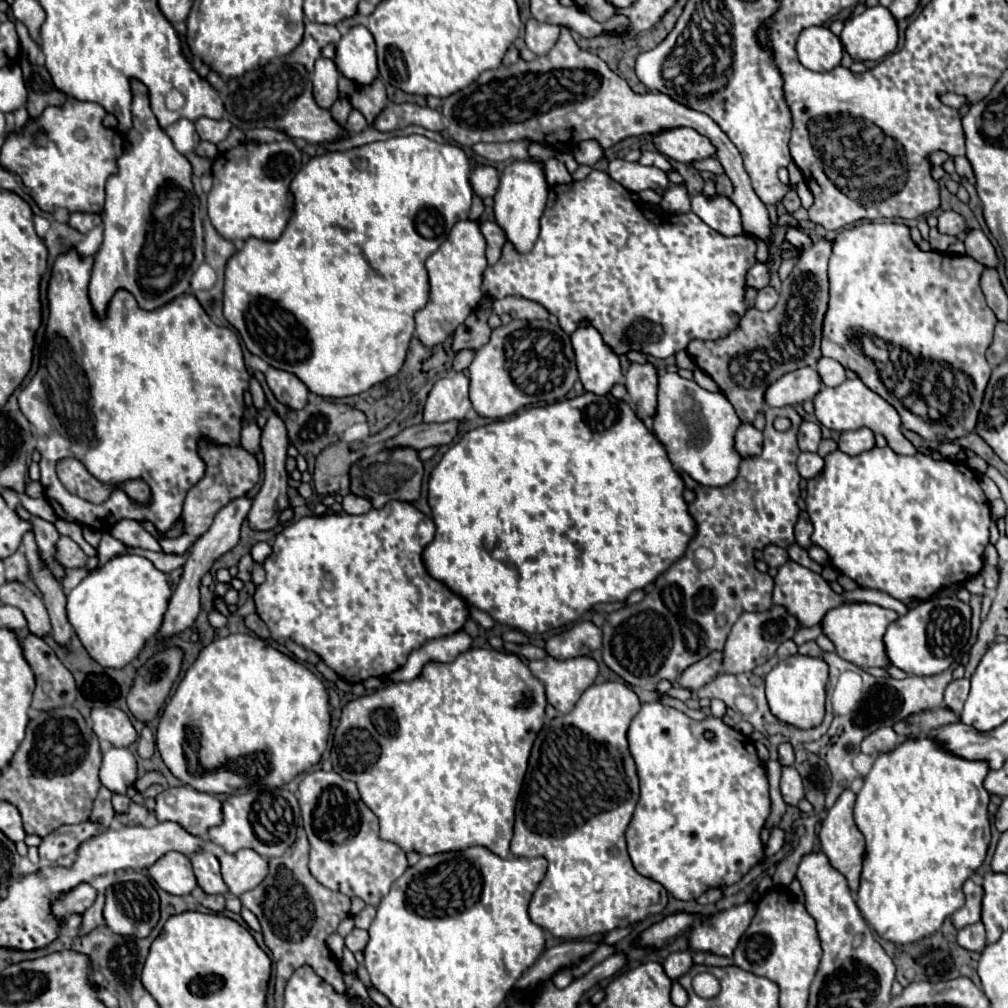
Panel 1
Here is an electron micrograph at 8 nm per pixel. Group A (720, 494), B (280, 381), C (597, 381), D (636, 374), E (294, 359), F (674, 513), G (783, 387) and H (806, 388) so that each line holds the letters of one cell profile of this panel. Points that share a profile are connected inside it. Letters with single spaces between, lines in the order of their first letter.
A
B
C
D
E
F
G H

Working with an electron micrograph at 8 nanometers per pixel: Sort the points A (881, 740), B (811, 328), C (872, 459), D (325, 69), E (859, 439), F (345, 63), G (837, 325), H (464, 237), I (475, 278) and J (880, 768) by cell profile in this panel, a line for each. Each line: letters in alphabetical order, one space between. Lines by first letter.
A
B
C
D
E
F
G
H I
J

